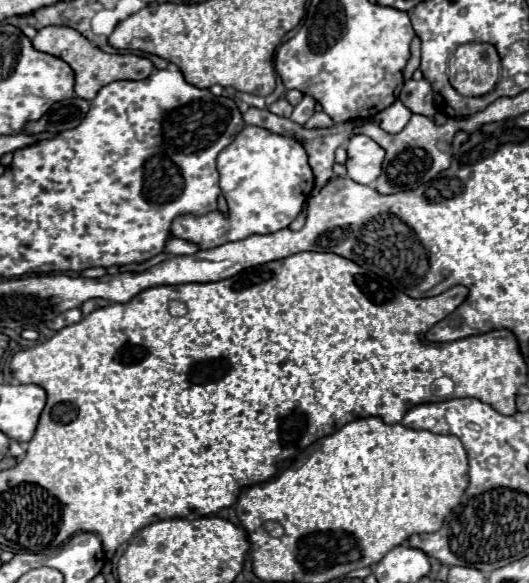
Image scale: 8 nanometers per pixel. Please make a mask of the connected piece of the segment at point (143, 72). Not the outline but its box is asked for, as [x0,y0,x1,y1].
[33,26,154,100]

